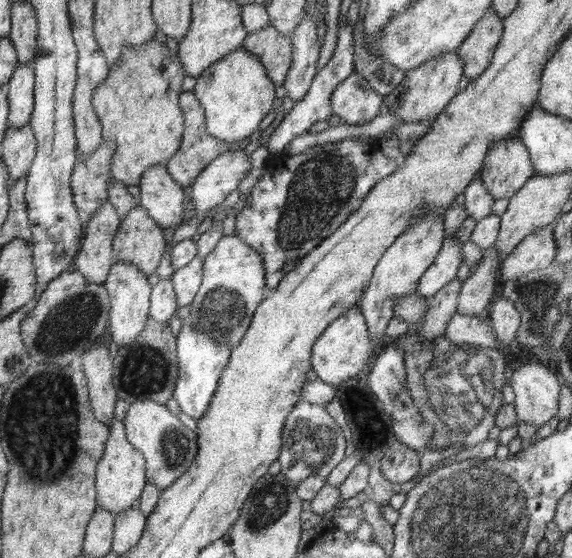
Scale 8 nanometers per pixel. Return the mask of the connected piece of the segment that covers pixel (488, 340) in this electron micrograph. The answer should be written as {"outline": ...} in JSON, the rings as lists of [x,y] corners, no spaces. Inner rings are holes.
{"outline":[[[456,311],[448,321],[445,338],[454,344],[469,344],[480,348],[492,348],[507,353],[508,346],[504,346],[496,336],[491,323],[486,318],[463,315]]]}

